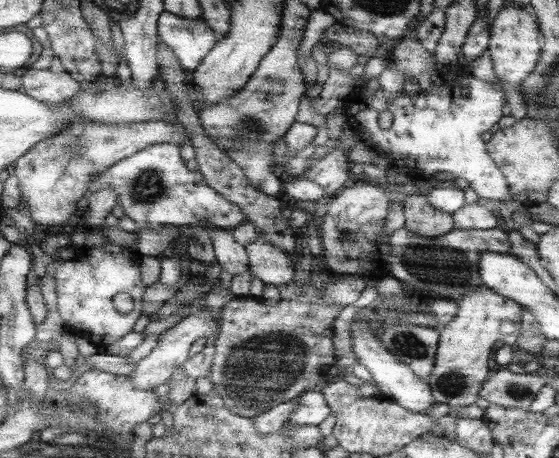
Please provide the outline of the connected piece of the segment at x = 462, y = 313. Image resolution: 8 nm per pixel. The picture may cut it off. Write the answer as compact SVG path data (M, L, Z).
M480 285L478 288L475 288L475 290L471 290L471 292L467 292L467 294L463 294L459 300L455 300L455 305L457 305L457 312L455 312L455 316L451 318L451 322L448 322L445 326L439 329L438 331L438 345L435 351L435 361L433 361L433 369L431 370L431 373L426 377L426 383L429 384L429 387L431 387L431 397L433 397L433 402L436 402L437 404L447 404L448 406L448 413L452 412L453 410L462 410L461 415L463 414L463 410L469 404L473 404L475 400L478 398L478 392L479 389L481 389L481 383L485 380L488 375L491 373L490 369L487 366L487 359L492 357L495 342L501 342L501 344L511 346L514 344L515 340L517 340L517 337L519 336L519 332L521 330L521 311L522 308L517 304L516 302L513 302L512 300L509 300L508 298L505 298L503 296L499 296L498 294L495 294L494 292L491 292L491 290L488 290L483 285Z

